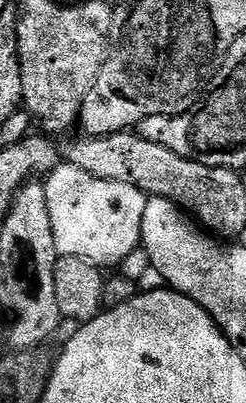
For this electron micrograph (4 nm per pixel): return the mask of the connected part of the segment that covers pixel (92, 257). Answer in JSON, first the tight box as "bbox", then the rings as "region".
{"bbox":[44,164,147,268],"region":[[[68,164],[55,167],[52,174],[44,179],[44,184],[47,192],[47,212],[51,212],[51,232],[55,232],[58,255],[86,258],[102,268],[120,267],[125,258],[140,247],[143,208],[147,196],[139,188],[123,184],[119,180],[103,180],[99,176],[91,176],[91,172]]]}

